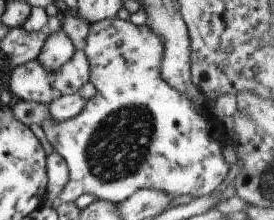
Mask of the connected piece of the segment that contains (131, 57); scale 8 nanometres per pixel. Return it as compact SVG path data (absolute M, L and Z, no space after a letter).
M115 17L109 20L102 20L101 22L91 23L89 25L89 34L87 37L86 46L82 49L91 64L90 81L96 88L95 96L86 101L81 114L71 118L71 120L51 122L51 120L45 120L41 124L47 142L51 144L53 150L57 154L61 154L61 158L67 162L69 166L69 182L67 186L61 190L59 198L62 202L74 203L76 198L79 198L82 194L92 194L99 200L107 200L117 204L127 200L132 194L135 194L141 189L155 189L169 194L169 196L193 196L193 198L204 197L210 195L213 190L217 189L217 186L222 182L226 182L225 177L229 172L229 164L225 162L223 154L223 144L221 140L217 138L215 130L212 130L209 126L209 121L206 117L201 116L197 112L197 106L193 104L193 100L189 96L185 96L183 92L171 88L165 80L161 78L160 64L161 58L163 58L163 40L151 31L151 28L147 24L137 26L131 22L131 20L122 20L119 17Z

